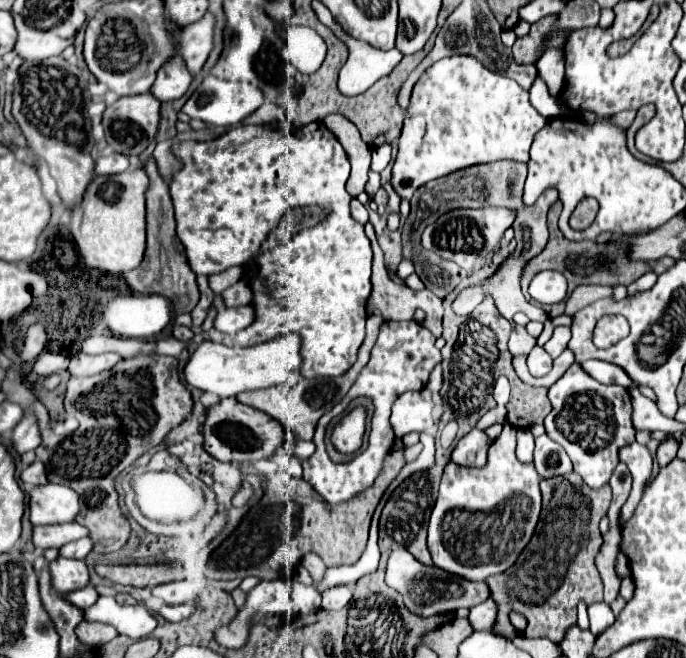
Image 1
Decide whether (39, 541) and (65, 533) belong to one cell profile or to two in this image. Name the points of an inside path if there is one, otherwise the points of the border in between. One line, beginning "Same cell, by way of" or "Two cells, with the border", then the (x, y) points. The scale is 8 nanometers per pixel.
Same cell, by way of (52, 538)

